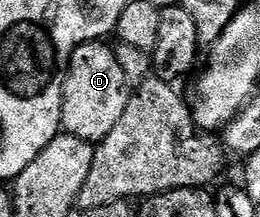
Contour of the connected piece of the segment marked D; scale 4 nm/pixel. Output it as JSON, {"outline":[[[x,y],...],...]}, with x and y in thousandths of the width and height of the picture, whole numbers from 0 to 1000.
{"outline":[[[342,194],[285,230],[246,355],[246,465],[231,585],[258,622],[315,636],[358,673],[438,599],[485,512],[500,392],[469,304],[454,304],[442,217],[415,194]]]}

